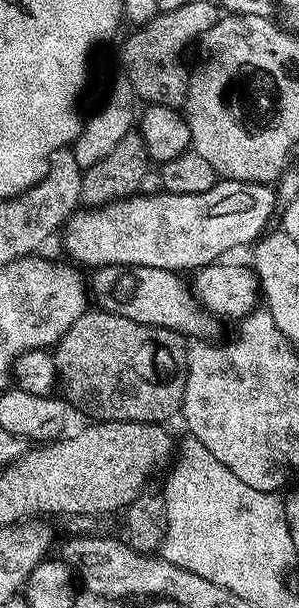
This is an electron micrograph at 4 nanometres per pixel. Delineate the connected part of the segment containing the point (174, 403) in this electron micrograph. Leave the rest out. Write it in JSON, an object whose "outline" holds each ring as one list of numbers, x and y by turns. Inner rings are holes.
{"outline":[[100,307,90,308,63,334,52,354,57,366,57,380,65,388,63,397,74,410,86,413,89,419,103,421,148,421,168,422,168,417,177,417,181,412,187,367,187,341,182,334,172,333,163,327,151,327,135,323,135,319,123,319,123,315,107,313]]}

